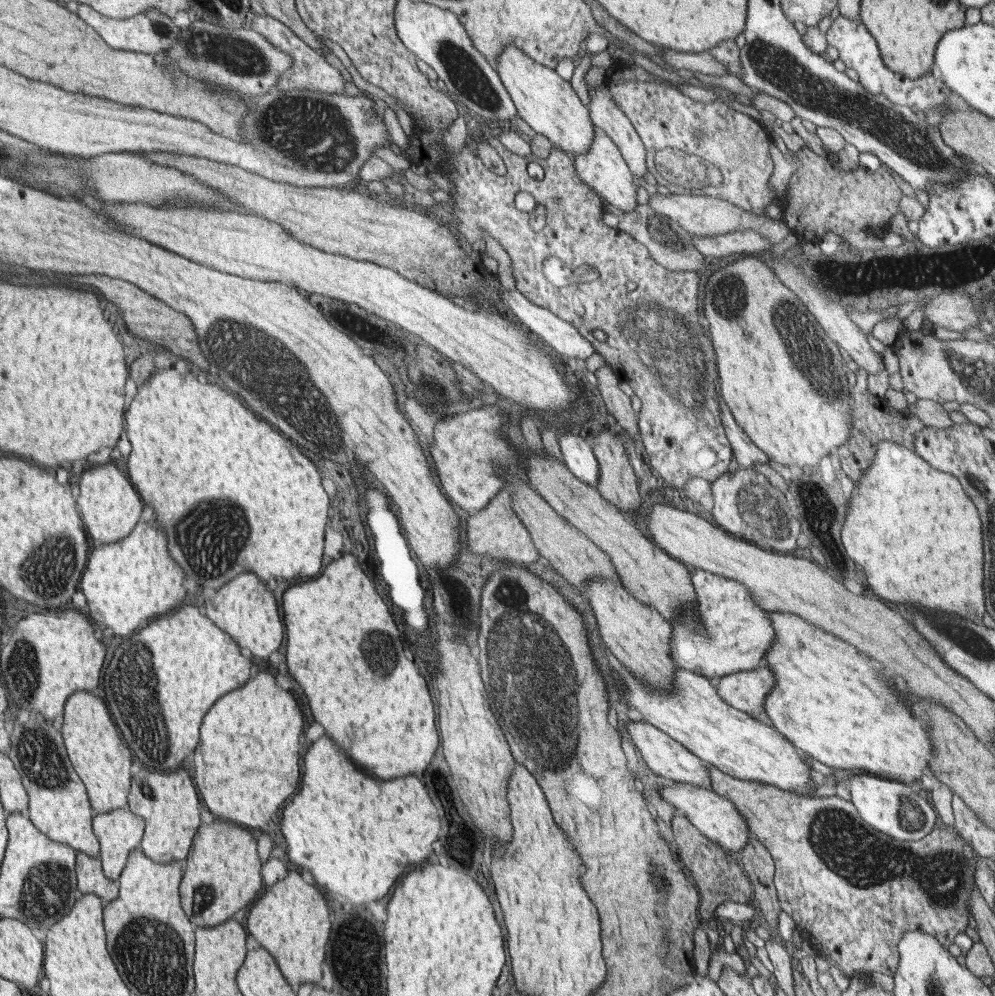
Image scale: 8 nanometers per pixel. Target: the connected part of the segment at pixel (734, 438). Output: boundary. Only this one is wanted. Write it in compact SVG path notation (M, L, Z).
M721 400L722 422L725 434L729 436L730 446L734 450L734 458L742 469L752 469L756 464L769 464L769 456L741 430L734 421L727 405Z

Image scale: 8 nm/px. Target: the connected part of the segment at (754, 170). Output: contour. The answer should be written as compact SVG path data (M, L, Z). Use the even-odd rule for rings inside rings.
M605 79L608 94L616 102L626 118L632 122L636 132L644 143L647 154L647 169L658 184L671 188L672 184L684 187L692 192L711 192L718 199L746 210L756 216L767 216L766 208L776 198L774 188L770 188L770 176L774 172L774 162L770 156L770 138L756 119L747 114L735 111L721 100L699 102L685 96L677 87L668 81Z

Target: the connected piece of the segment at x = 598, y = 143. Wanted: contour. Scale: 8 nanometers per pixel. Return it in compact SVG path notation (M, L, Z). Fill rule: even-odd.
M594 126L593 146L590 146L586 154L576 154L573 162L576 163L577 173L580 177L593 187L601 198L623 212L623 215L633 212L634 208L638 206L636 191L639 183L637 177L629 169L629 165L621 154L621 149L617 143L602 128Z

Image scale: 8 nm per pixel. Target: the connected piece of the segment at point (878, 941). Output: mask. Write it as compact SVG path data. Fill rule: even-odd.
M706 763L706 767L710 770L711 790L714 790L716 794L722 795L724 798L730 799L737 806L738 810L741 811L742 817L746 818L746 824L748 824L750 832L764 844L766 850L769 850L772 855L773 861L776 863L776 874L773 882L776 884L778 903L781 904L781 910L794 919L796 928L801 934L803 941L815 953L819 953L821 957L826 956L830 960L834 960L842 968L842 972L850 979L855 975L866 976L869 973L880 973L892 978L896 974L900 960L898 946L906 932L918 930L931 934L944 949L948 949L950 945L955 944L956 934L965 932L966 927L969 926L971 897L977 888L975 875L977 874L976 866L978 866L979 854L954 827L946 827L938 822L930 833L917 841L898 840L867 825L858 814L858 809L856 809L852 801L842 799L836 795L822 798L816 796L805 797L804 795L791 793L772 785L762 784L762 782L750 782L750 780L734 778L733 775L726 774L725 771L709 763Z

